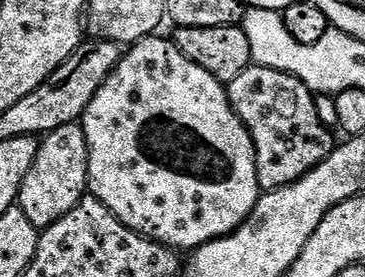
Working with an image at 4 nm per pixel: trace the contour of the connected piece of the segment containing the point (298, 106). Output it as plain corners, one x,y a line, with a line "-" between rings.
250,65
246,71
239,73
239,77
235,77
233,83
228,84
227,90
233,112
241,118
241,124
249,130
251,138
256,135
269,135
277,137
279,141
285,141
283,145
287,145
289,149
281,155
307,153
309,161
305,168
308,171
329,156
335,143
329,136
330,128
324,127
319,121
314,92
294,75
287,75
270,67

